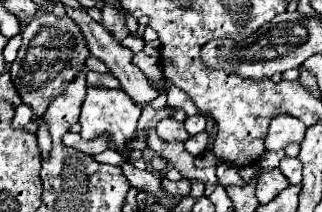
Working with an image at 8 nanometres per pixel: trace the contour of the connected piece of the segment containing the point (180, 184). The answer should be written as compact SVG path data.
M161 179L161 187L169 193L169 195L189 195L191 187L189 187L189 181L187 179L181 179L181 181L169 181L169 179Z

